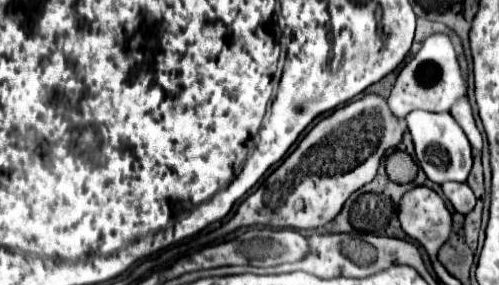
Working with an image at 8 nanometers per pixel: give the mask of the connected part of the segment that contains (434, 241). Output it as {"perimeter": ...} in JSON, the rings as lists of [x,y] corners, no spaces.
{"perimeter":[[[414,186],[398,206],[402,230],[422,246],[442,246],[452,230],[452,218],[444,200],[426,186]]]}

